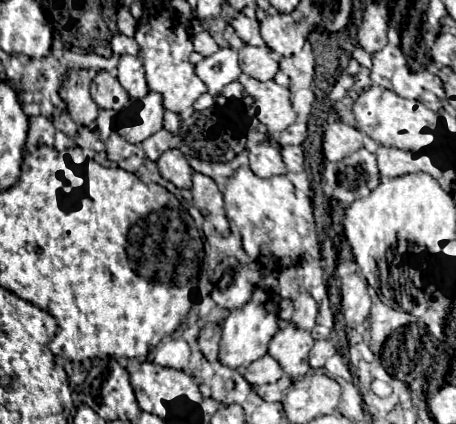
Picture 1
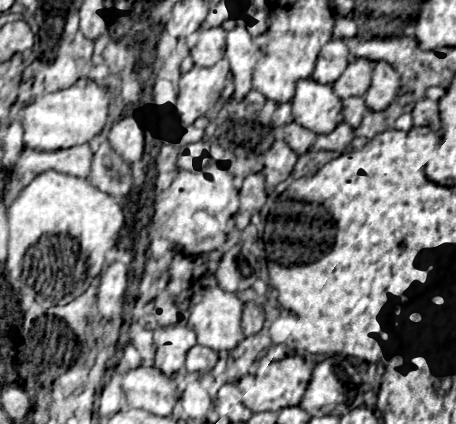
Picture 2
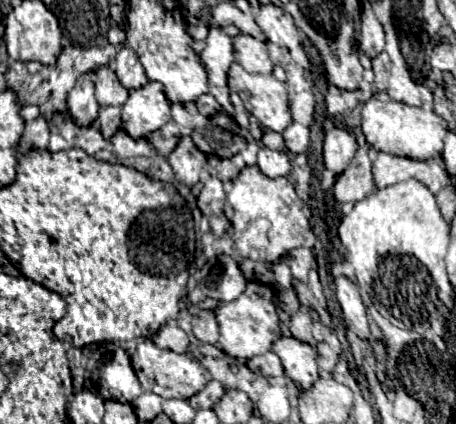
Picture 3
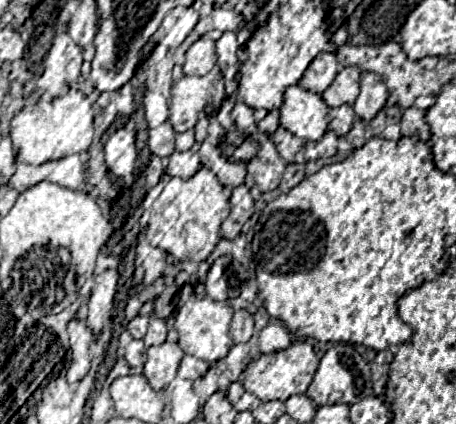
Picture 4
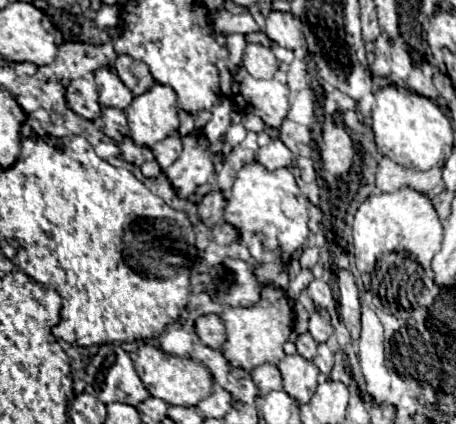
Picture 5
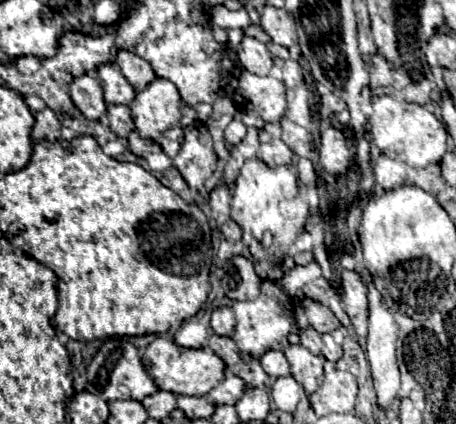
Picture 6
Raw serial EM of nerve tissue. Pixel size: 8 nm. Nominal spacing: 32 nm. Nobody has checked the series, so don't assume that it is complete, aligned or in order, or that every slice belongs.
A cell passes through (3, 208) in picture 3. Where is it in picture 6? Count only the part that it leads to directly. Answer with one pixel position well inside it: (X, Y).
(134, 254)

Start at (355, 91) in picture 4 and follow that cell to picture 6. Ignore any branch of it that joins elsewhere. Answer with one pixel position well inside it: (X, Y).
(117, 91)

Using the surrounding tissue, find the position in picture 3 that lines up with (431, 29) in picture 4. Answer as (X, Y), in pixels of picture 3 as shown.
(37, 32)

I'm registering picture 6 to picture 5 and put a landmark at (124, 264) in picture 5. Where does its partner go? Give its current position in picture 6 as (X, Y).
(142, 258)

